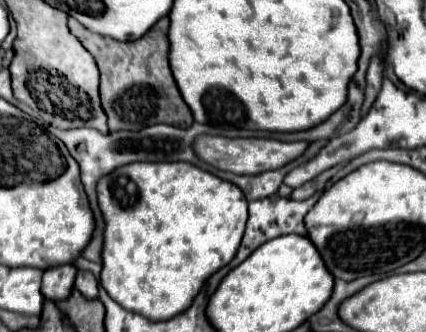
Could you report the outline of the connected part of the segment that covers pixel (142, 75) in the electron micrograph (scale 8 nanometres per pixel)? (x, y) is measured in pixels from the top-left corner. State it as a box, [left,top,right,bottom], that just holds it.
[69,18,193,130]

